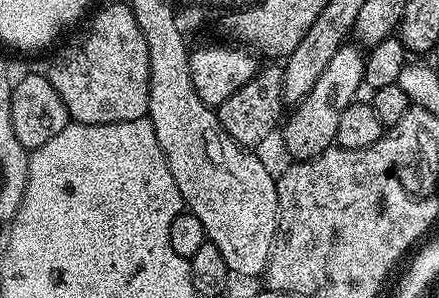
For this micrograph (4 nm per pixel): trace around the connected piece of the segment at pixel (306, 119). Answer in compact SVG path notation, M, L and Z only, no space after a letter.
M346 42L337 50L337 56L329 60L329 65L325 67L325 72L321 72L317 84L305 96L298 106L290 111L285 125L282 127L282 134L285 144L288 145L288 152L292 159L300 162L307 162L311 158L321 156L327 150L336 145L337 123L341 120L341 115L345 108L358 97L359 88L364 85L364 51L354 43Z

